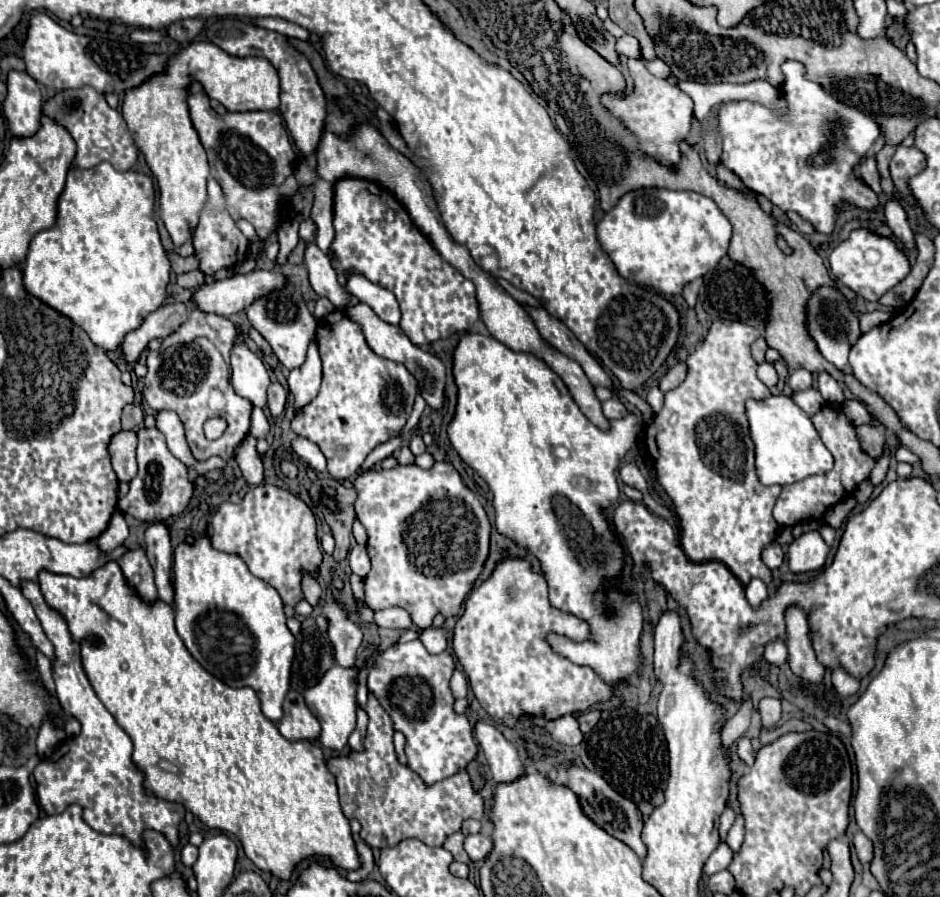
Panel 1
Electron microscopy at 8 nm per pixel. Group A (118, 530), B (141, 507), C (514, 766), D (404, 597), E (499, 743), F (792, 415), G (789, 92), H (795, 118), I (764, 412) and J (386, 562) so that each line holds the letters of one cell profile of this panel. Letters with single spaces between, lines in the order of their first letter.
A
B
C E
D J
F I
G H

